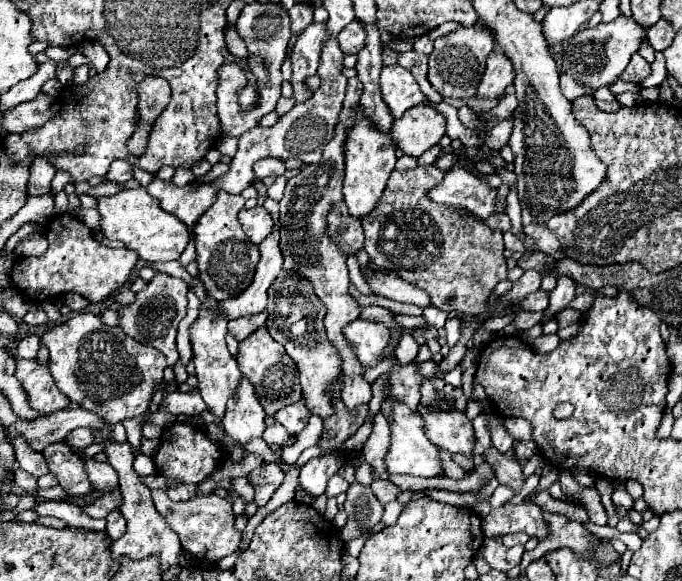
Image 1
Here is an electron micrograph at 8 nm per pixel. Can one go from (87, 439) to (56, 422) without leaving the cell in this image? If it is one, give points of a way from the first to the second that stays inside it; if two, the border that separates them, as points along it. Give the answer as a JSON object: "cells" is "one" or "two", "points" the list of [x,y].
{"cells":"two","points":[[62,442],[62,440],[70,432],[73,432],[73,429],[90,428],[90,430],[92,430]]}

